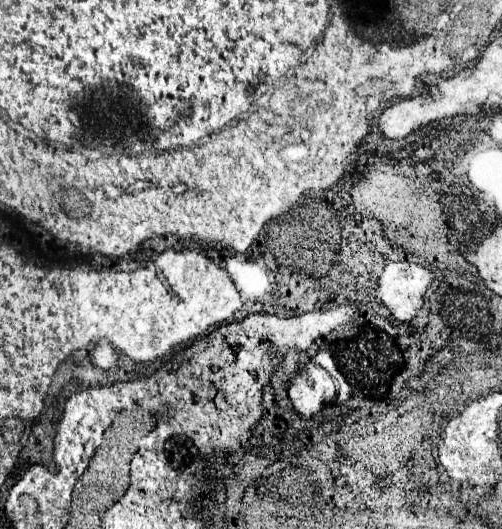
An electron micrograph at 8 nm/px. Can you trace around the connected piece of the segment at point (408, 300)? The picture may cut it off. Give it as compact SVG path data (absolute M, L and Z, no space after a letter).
M389 262L379 280L381 304L387 306L399 324L411 322L415 312L423 306L423 294L433 280L433 272L415 262Z

